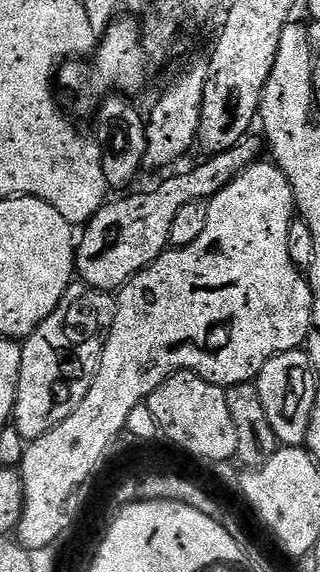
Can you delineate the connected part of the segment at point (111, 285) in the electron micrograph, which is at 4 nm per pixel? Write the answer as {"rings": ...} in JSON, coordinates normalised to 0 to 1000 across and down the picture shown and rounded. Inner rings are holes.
{"rings":[[[772,240],[741,248],[697,269],[659,269],[634,290],[544,304],[509,325],[469,332],[459,339],[419,339],[372,353],[334,351],[288,378],[253,404],[238,423],[238,479],[272,500],[334,510],[366,510],[453,465],[472,465],[531,430],[538,383],[575,357],[600,357],[675,344],[750,301],[809,281],[825,269],[816,240]],[[822,262],[822,269],[819,269]]]}

